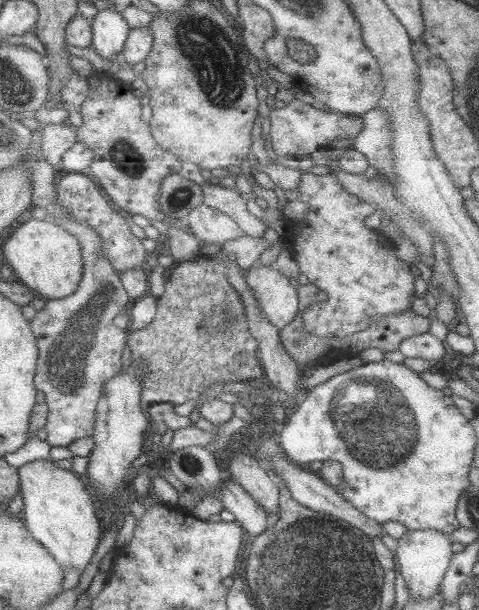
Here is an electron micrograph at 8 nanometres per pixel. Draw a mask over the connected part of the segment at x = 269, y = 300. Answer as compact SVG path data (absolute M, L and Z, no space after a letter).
M255 262L249 269L247 281L250 288L255 291L264 314L278 328L284 328L299 313L301 308L298 304L297 289L289 283L288 278L284 279L278 266L266 266Z

